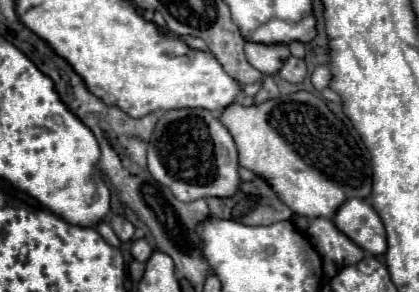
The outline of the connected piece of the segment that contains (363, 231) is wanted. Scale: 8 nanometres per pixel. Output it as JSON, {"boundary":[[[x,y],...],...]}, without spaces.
{"boundary":[[[348,198],[336,210],[332,220],[336,228],[344,232],[352,242],[356,242],[362,250],[372,252],[374,256],[386,252],[384,224],[368,200]]]}

